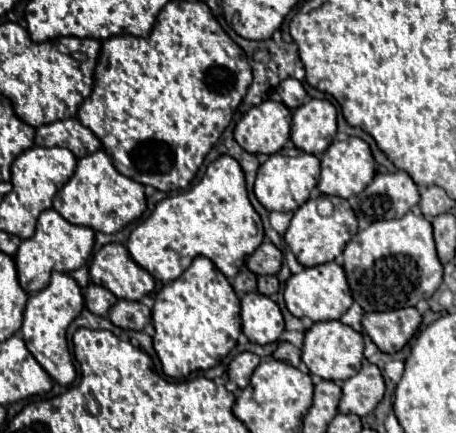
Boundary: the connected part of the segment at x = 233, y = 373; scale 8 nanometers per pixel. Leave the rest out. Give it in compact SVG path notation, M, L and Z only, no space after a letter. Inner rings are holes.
M239 353L231 363L229 363L229 369L227 369L227 375L231 381L235 381L241 389L249 385L249 379L251 379L251 373L255 371L255 367L261 363L261 357L255 355L255 353Z

